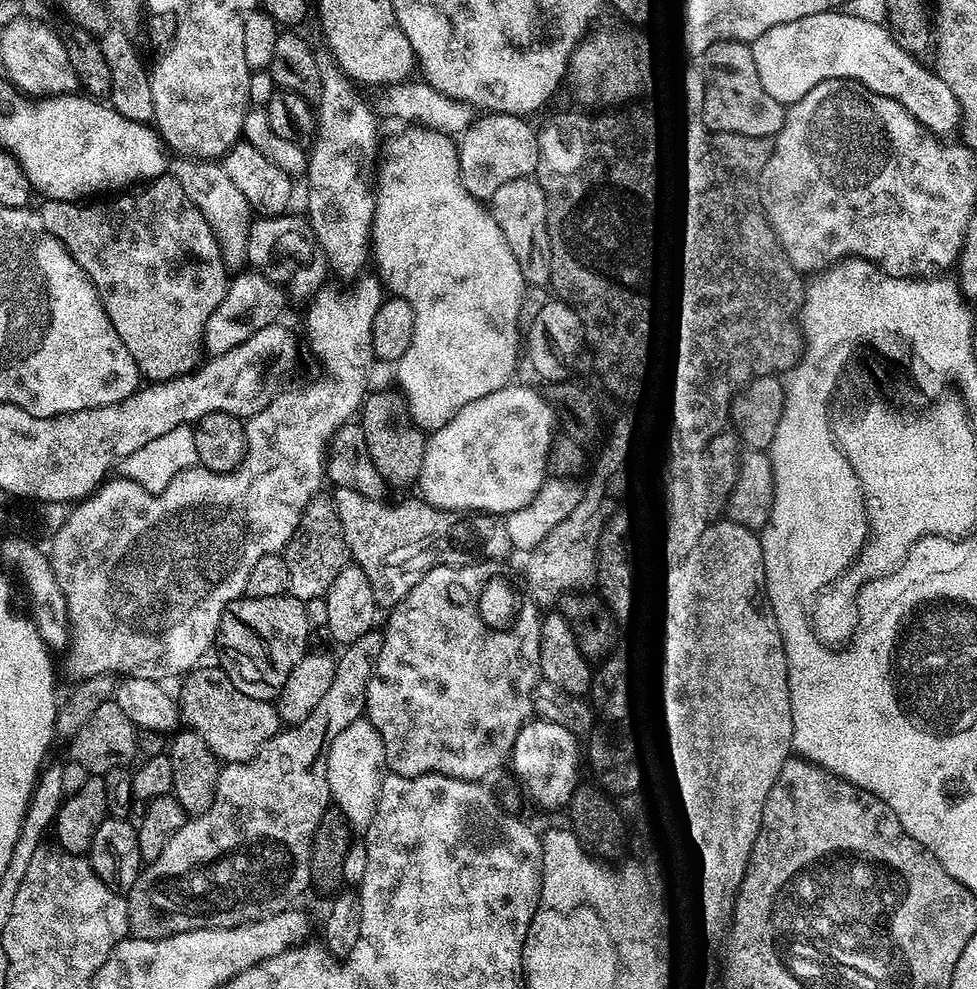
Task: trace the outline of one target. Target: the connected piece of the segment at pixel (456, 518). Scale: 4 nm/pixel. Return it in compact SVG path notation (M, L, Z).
M336 488L333 493L330 504L347 555L366 574L381 609L391 609L416 585L416 568L470 564L481 555L480 547L488 532L483 515L436 508L420 498L404 500L390 508L381 501L367 500L354 490Z

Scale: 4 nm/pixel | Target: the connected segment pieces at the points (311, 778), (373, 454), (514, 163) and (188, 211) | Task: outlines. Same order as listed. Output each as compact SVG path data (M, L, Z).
M371 630L362 634L354 643L347 645L341 651L344 653L335 657L336 669L334 670L334 682L330 682L330 690L326 690L326 694L322 694L322 702L318 702L318 706L314 706L314 710L310 710L310 714L306 714L306 718L302 722L285 727L277 732L274 738L266 741L258 749L256 755L251 756L244 764L225 763L221 767L216 778L216 793L210 810L206 810L206 814L201 816L185 819L183 826L178 830L178 834L174 834L174 838L170 838L170 842L166 842L166 850L162 850L162 854L158 854L158 858L152 864L143 865L142 871L132 884L132 888L126 892L128 931L135 939L161 940L167 936L182 934L199 928L233 928L239 924L264 920L267 916L278 914L285 908L291 908L297 903L295 900L303 894L304 887L309 887L312 878L310 862L312 861L312 839L316 833L316 827L320 825L320 819L324 811L330 807L330 800L326 795L325 773L322 771L320 763L325 755L325 749L328 749L334 738L337 738L338 734L342 733L342 730L345 730L350 723L361 719L364 711L364 688L368 685L368 679L372 677L374 654L382 650L383 641L383 635L379 631Z
M369 391L360 405L358 423L366 438L366 450L384 479L385 485L408 484L419 481L424 457L425 433L417 428L409 416L404 397L399 391Z
M485 113L473 120L470 127L460 132L454 142L459 184L469 195L484 194L518 178L536 173L538 154L537 131L521 115L513 115L509 130L499 132L494 126L504 126L510 120L507 113Z
M172 175L157 176L136 191L140 190L133 196L116 194L95 202L44 200L40 212L38 208L38 219L96 287L108 320L118 338L122 338L122 346L130 350L130 358L134 358L141 377L148 382L161 382L189 375L200 367L206 352L206 322L226 294L230 272L210 230L209 220L202 218L194 202L182 194L182 186L178 186Z

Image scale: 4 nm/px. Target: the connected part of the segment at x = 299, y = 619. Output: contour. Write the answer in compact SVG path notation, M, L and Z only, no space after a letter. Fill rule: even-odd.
M244 596L232 600L226 610L222 610L214 641L215 647L220 647L219 667L223 668L228 681L242 694L275 701L282 686L286 686L286 678L290 678L290 670L294 670L294 666L298 666L300 659L309 651L308 633L310 627L305 603L294 596Z

